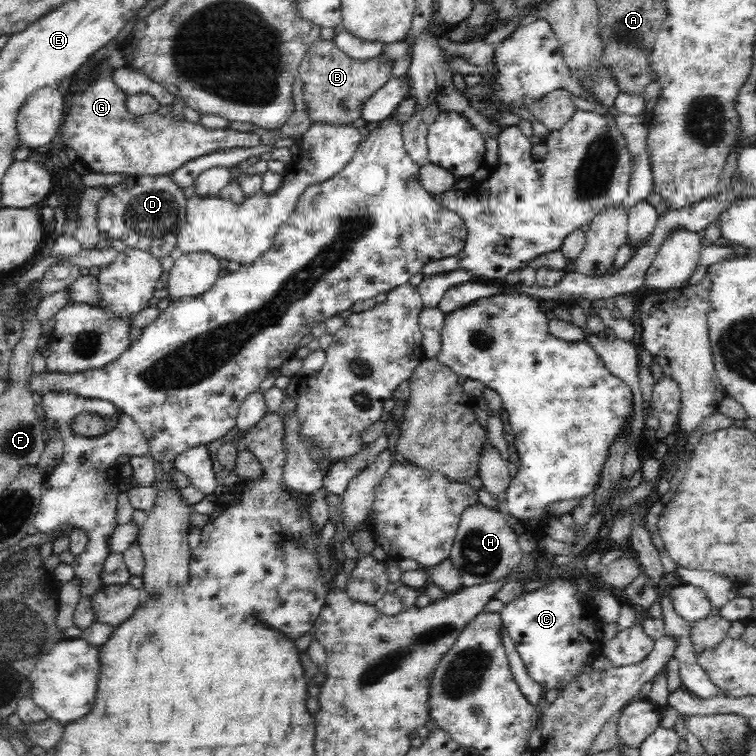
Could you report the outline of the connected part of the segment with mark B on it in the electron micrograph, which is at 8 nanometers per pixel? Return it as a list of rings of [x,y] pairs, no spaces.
[[[319,38],[304,55],[298,69],[302,80],[304,100],[312,124],[350,125],[354,118],[360,118],[360,110],[392,75],[392,66],[382,55],[358,61],[344,54],[333,40]]]

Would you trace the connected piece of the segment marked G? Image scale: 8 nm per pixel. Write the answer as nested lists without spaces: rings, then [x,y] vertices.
[[[114,69],[100,72],[100,76],[90,82],[80,94],[66,96],[66,122],[62,125],[62,144],[79,158],[85,166],[102,174],[136,174],[142,176],[166,176],[188,160],[199,156],[232,148],[250,148],[260,144],[260,135],[254,132],[242,132],[231,128],[206,130],[203,125],[196,126],[190,122],[176,122],[170,114],[158,116],[158,113],[147,115],[133,115],[127,110],[127,96],[115,86]]]

